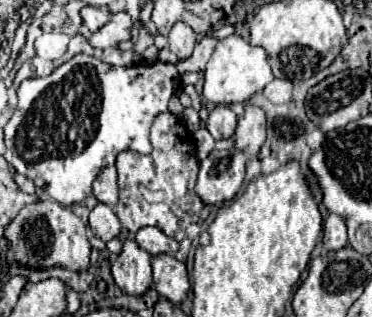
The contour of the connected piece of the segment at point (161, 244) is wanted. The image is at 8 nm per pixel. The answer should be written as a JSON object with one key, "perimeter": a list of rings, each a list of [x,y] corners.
{"perimeter":[[[145,226],[139,232],[135,232],[135,242],[147,250],[151,256],[157,254],[175,254],[179,250],[179,242],[175,238],[165,236],[161,230],[157,230],[155,226]]]}

